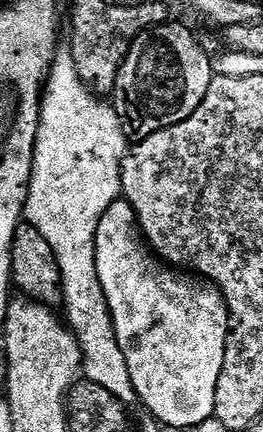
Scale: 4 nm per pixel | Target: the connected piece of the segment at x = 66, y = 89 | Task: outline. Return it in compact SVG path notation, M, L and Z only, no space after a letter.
M56 54L51 72L47 74L47 81L43 85L43 100L39 102L39 128L27 190L25 219L33 225L33 229L37 229L37 233L41 233L41 237L45 237L45 241L49 241L57 257L57 265L63 278L62 306L67 307L65 322L75 334L75 340L83 354L81 371L86 382L101 385L101 389L109 389L109 393L113 393L117 401L121 401L129 409L135 409L140 406L139 394L133 389L133 377L129 377L129 365L125 365L125 353L121 353L121 345L117 341L111 310L105 301L105 289L101 289L101 277L97 277L95 248L97 225L105 209L109 209L109 205L113 205L113 201L120 198L123 190L121 169L123 156L128 150L129 140L121 129L121 121L114 106L84 85L70 54Z

